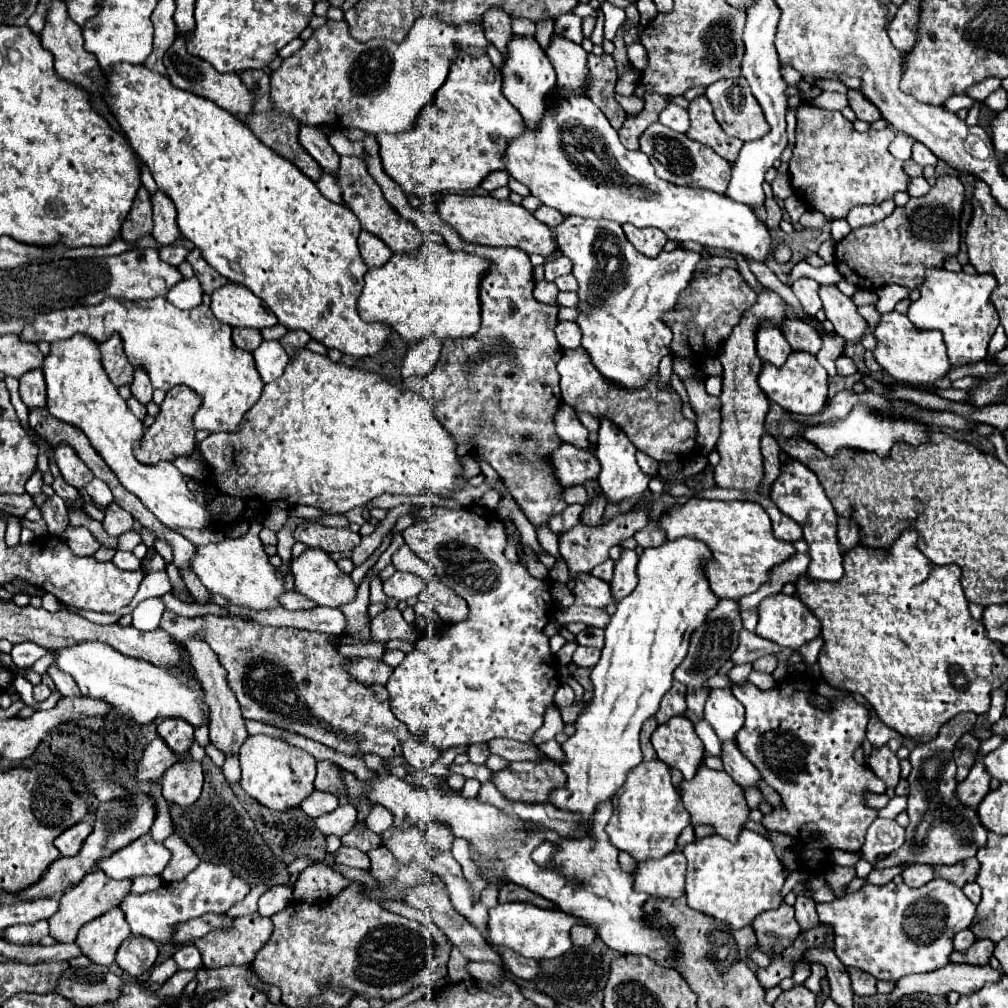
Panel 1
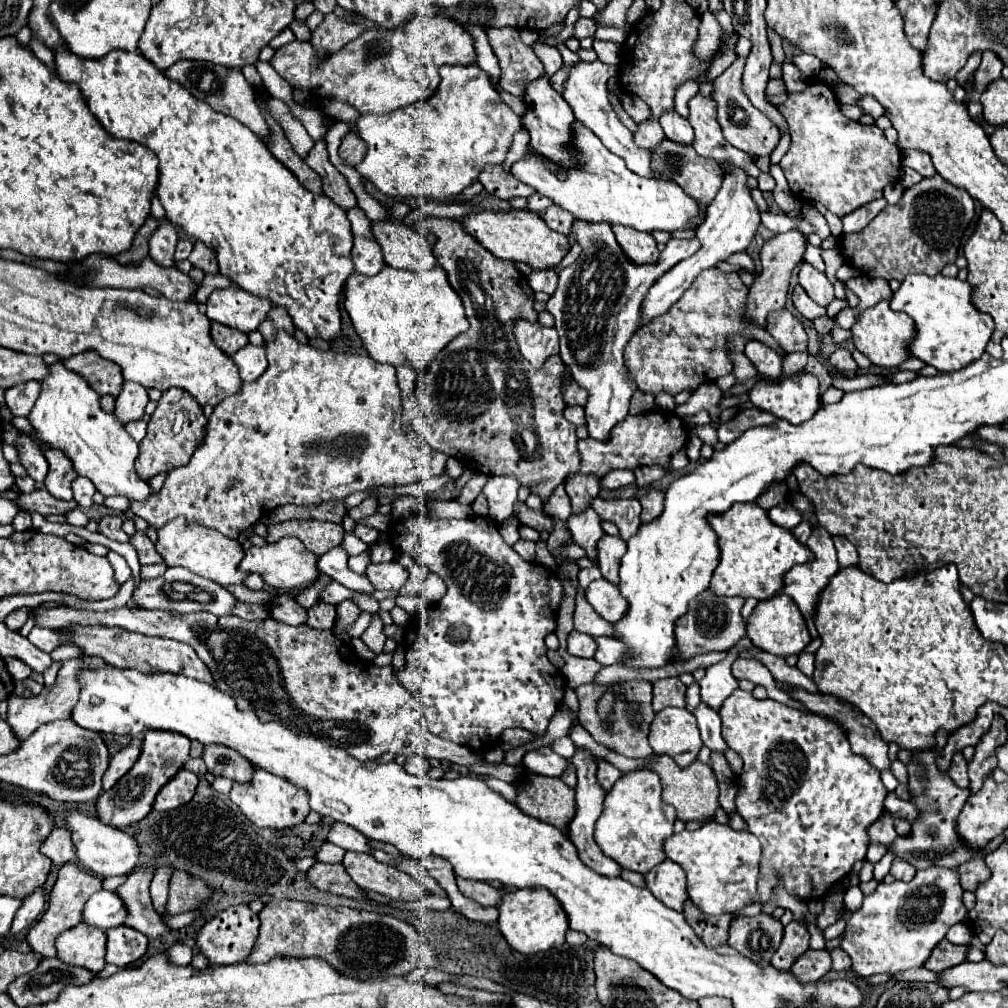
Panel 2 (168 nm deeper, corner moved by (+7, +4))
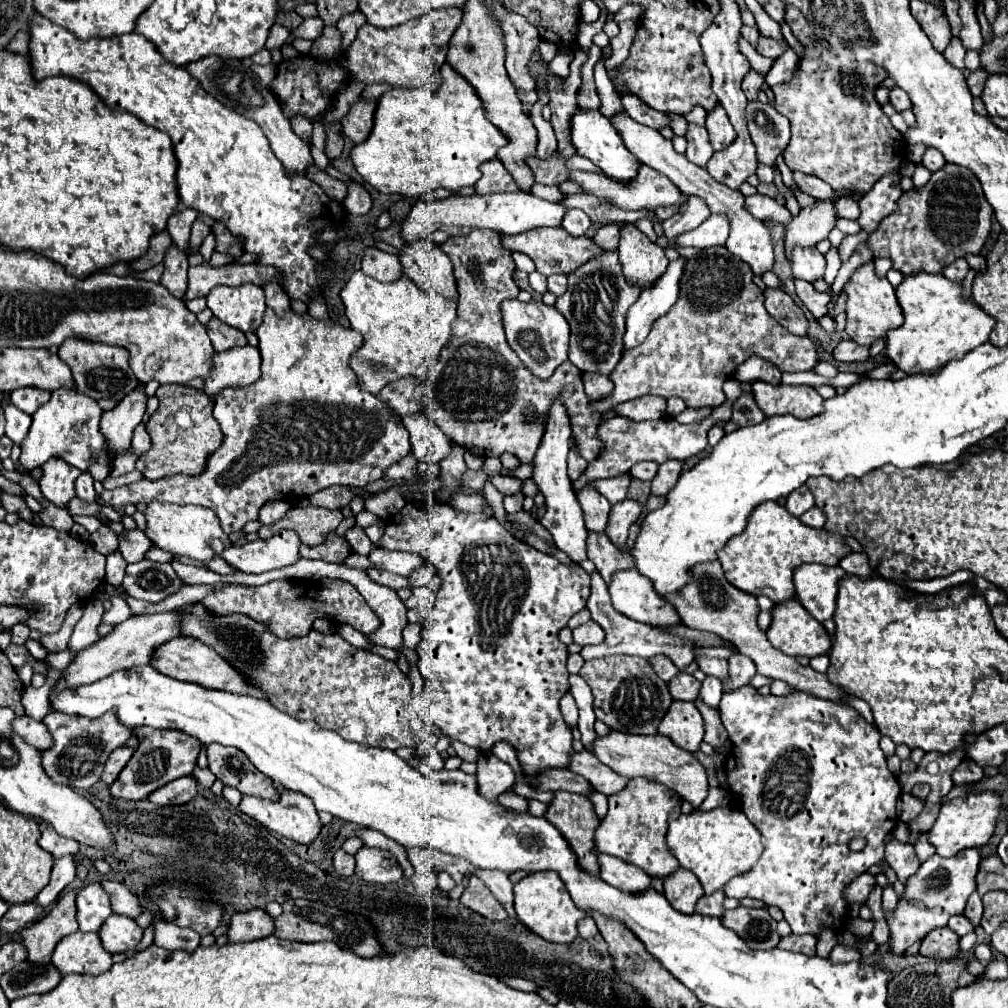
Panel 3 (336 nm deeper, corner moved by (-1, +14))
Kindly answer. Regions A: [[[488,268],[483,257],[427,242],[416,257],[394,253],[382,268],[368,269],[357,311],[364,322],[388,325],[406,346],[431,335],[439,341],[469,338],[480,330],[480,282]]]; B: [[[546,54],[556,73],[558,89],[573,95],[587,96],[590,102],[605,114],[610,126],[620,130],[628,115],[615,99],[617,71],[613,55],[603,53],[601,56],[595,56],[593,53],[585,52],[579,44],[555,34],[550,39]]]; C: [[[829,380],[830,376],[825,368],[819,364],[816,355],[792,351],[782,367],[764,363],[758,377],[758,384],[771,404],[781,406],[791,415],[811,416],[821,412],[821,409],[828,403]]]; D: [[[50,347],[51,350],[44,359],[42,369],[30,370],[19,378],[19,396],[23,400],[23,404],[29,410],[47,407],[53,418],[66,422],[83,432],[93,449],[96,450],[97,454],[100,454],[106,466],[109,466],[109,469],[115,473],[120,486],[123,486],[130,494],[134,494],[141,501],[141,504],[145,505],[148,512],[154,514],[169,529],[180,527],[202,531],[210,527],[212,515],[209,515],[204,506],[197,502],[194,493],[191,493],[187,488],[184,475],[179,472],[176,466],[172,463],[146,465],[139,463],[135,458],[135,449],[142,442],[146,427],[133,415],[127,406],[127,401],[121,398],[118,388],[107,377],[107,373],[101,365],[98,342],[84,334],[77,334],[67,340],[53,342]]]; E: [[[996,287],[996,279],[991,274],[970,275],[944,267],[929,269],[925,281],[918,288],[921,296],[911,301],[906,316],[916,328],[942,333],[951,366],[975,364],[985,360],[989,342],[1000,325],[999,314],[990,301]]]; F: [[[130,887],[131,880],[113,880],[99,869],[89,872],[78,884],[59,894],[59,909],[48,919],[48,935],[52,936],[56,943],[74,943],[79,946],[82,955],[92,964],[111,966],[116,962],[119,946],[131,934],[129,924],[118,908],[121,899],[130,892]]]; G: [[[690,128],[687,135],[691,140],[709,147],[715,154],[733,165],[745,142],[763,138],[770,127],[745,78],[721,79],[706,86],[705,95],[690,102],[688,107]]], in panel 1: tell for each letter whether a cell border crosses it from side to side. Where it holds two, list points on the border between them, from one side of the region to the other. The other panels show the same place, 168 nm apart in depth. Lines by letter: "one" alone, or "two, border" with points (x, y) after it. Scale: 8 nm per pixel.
A: one
B: two, border (588, 53), (586, 59), (588, 74), (585, 87), (587, 95)
C: one
D: two, border (42, 369), (45, 382), (46, 406)
E: one
F: two, border (117, 907), (115, 906), (85, 923), (78, 930), (73, 940), (74, 942)
G: two, border (705, 95), (712, 107), (716, 122), (730, 136), (740, 139), (743, 143)

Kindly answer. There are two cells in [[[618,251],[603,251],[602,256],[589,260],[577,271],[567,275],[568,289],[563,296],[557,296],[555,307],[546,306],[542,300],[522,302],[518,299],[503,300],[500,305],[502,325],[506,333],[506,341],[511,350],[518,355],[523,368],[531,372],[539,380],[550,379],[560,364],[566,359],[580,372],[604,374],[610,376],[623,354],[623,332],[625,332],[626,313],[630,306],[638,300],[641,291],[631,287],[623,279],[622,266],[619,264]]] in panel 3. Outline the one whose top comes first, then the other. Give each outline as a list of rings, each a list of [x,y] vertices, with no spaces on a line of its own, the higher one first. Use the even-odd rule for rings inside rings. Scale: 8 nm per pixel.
[[[603,251],[602,256],[567,275],[568,289],[555,302],[556,310],[564,315],[571,329],[567,359],[582,373],[610,376],[623,354],[626,313],[641,291],[623,279],[617,255],[618,251]]]
[[[506,299],[500,305],[499,312],[501,312],[506,341],[509,342],[511,350],[518,355],[523,368],[539,380],[550,379],[556,368],[566,362],[569,350],[571,329],[564,315],[555,307],[546,306],[540,299],[532,299],[529,302]]]

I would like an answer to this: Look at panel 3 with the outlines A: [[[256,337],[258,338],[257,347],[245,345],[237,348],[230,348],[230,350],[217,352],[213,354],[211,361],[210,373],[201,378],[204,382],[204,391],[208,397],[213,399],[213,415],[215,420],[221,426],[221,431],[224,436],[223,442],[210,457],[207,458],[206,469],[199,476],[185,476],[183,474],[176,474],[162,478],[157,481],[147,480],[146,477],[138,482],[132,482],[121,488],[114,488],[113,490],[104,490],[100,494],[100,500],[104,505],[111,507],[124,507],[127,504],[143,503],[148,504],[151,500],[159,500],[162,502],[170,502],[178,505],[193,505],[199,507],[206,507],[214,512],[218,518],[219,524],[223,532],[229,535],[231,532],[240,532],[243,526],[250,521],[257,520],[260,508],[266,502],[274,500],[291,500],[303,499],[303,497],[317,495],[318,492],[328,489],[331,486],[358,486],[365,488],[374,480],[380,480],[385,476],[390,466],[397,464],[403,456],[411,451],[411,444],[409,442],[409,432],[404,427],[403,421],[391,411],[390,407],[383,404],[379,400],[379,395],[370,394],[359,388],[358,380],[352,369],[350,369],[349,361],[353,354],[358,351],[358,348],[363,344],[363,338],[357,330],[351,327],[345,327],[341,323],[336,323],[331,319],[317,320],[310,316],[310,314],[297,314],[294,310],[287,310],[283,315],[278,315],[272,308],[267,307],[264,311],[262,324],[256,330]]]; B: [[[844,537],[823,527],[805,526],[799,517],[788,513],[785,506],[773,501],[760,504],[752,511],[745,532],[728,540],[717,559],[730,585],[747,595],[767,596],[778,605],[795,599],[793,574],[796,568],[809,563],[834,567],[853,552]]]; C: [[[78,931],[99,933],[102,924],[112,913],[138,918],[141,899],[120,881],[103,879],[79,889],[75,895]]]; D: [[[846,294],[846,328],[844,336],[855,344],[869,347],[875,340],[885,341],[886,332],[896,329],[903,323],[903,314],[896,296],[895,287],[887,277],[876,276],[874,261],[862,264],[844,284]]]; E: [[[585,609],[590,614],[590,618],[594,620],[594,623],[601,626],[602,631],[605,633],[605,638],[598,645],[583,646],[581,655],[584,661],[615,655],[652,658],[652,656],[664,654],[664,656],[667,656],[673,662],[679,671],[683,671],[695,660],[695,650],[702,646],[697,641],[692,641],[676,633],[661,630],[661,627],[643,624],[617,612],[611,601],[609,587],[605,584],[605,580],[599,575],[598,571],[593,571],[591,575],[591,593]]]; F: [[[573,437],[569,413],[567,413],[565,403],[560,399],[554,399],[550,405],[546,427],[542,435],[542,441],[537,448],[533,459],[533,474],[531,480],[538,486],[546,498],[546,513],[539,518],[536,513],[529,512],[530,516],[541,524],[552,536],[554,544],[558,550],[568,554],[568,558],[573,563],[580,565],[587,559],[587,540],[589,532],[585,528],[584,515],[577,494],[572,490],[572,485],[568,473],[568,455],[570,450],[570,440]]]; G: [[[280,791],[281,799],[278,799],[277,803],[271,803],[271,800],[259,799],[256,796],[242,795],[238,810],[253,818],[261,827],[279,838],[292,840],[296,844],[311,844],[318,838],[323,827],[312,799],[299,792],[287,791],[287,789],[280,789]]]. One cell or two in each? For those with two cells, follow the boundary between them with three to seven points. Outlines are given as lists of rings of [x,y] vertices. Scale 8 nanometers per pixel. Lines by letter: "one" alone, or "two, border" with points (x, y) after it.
A: two, border (257, 346), (260, 357), (260, 376), (249, 386), (227, 387), (213, 399)
B: one
C: two, border (100, 883), (101, 888), (109, 899), (112, 912)
D: one
E: one
F: one
G: one

